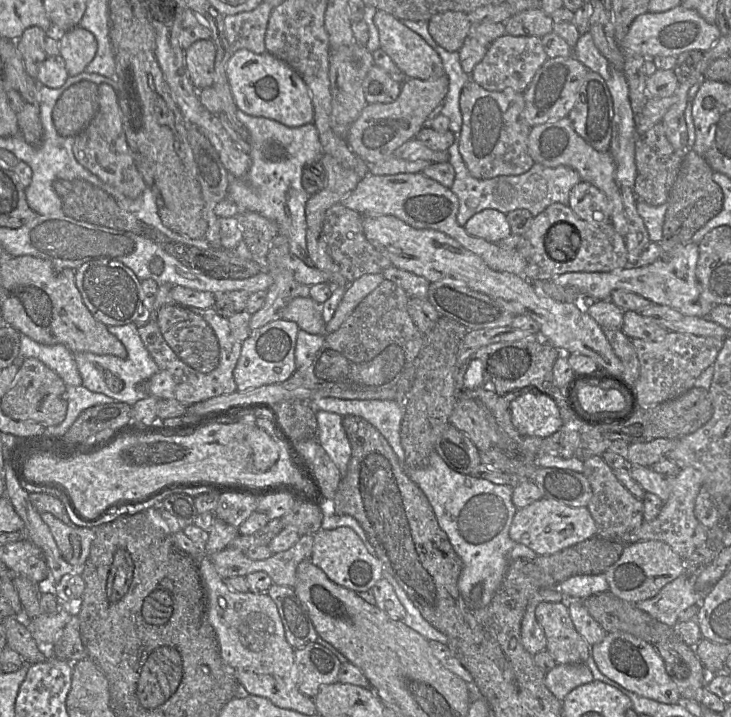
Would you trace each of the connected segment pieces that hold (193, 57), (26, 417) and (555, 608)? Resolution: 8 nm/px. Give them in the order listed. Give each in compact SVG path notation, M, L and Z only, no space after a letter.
M211 39L195 41L185 51L185 65L189 78L198 90L214 84L216 47Z
M25 358L17 379L4 394L1 401L3 413L19 421L33 421L43 426L60 424L67 412L67 385L62 378L36 358Z
M541 602L537 605L535 614L545 632L546 650L557 665L586 664L591 655L591 646L575 628L566 604Z

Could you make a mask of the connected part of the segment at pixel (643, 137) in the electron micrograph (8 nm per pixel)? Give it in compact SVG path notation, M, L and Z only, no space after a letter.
M657 123L644 134L637 133L635 164L637 175L633 192L639 201L658 206L668 201L672 185L679 172L683 156L679 155L666 137L663 123Z

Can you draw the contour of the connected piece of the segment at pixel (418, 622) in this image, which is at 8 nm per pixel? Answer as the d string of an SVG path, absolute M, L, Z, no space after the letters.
M384 571L383 577L392 585L398 599L406 610L406 615L402 621L408 627L424 636L427 640L435 640L447 645L447 636L435 629L423 618L396 579L388 571Z

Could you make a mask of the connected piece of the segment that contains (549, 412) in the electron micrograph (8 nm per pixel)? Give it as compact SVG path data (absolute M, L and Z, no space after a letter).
M529 391L510 404L512 423L518 432L527 436L547 437L563 426L563 419L555 400Z

